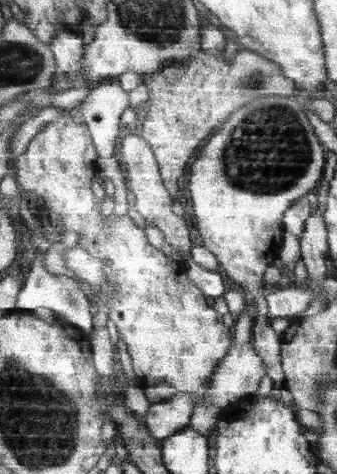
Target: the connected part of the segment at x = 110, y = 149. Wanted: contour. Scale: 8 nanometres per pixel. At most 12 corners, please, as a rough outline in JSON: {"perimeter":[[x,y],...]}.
{"perimeter":[[102,81],[76,109],[89,126],[99,162],[114,158],[129,92]]}

